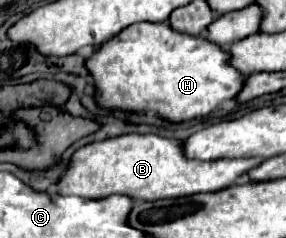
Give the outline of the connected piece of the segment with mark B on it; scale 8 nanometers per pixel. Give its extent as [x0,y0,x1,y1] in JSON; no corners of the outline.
[58,133,264,201]

